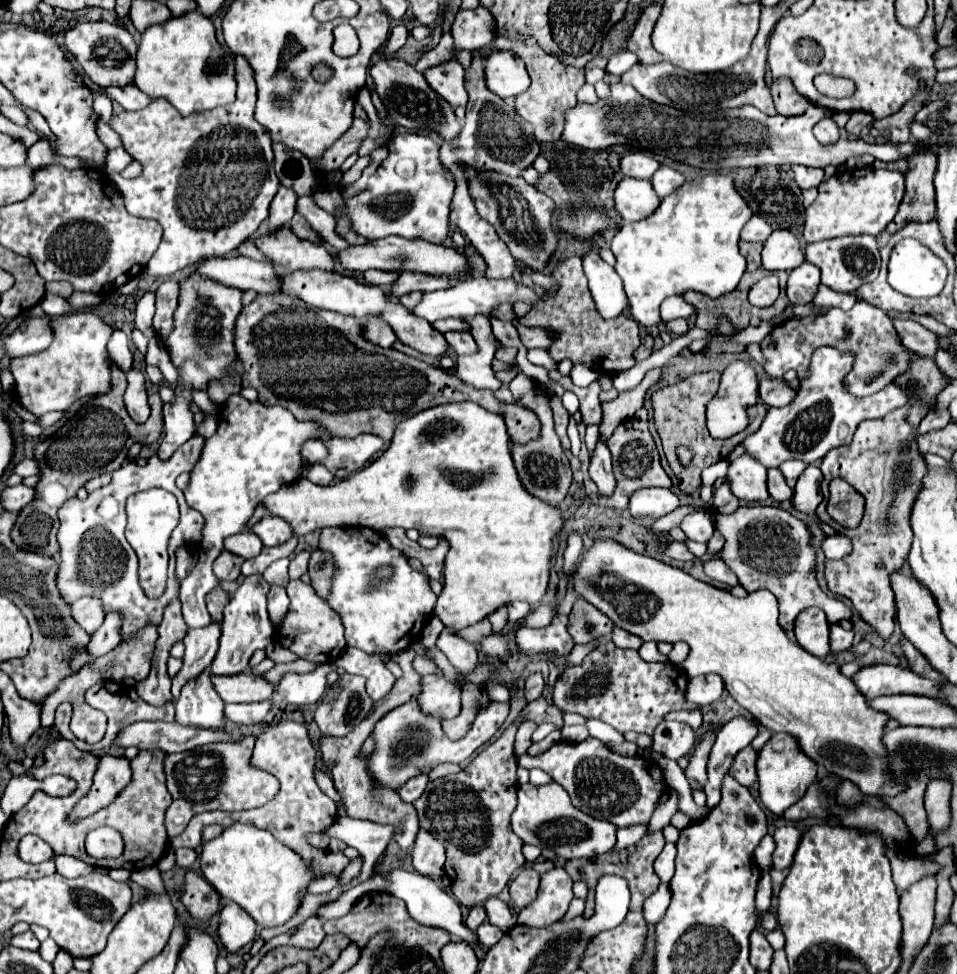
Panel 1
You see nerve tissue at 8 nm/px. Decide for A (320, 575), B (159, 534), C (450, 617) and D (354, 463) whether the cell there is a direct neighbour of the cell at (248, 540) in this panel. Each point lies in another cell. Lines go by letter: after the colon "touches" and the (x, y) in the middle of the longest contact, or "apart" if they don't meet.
A: apart
B: apart
C: touches (255, 556)
D: apart

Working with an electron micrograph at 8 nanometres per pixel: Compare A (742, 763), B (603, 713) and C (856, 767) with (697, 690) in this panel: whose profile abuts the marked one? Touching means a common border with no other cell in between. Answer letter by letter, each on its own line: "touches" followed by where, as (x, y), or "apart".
A: apart
B: touches (689, 700)
C: touches (710, 673)

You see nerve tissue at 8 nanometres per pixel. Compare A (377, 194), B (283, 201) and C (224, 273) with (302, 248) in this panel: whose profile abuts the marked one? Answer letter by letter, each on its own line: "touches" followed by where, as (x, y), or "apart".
A: apart
B: touches (278, 231)
C: touches (277, 268)

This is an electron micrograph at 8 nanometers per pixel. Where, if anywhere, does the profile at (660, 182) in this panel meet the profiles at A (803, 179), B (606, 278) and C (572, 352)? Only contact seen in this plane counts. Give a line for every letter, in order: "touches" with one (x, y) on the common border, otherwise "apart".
A: apart
B: apart
C: apart

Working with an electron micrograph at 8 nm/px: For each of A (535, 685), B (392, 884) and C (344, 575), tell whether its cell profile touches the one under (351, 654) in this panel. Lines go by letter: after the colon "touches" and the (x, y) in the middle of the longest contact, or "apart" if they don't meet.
A: apart
B: apart
C: touches (362, 650)

